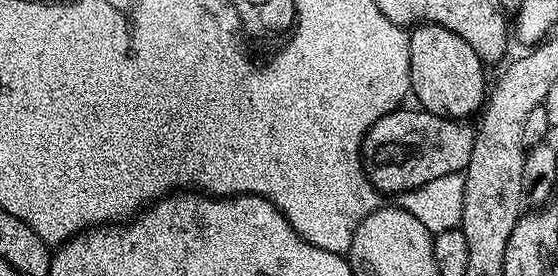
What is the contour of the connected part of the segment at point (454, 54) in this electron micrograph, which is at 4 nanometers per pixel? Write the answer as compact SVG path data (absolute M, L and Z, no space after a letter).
M424 22L410 31L409 80L411 93L417 96L420 107L442 118L467 120L480 113L489 93L489 82L483 79L485 64L449 28L441 28L432 22Z

